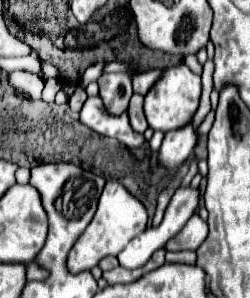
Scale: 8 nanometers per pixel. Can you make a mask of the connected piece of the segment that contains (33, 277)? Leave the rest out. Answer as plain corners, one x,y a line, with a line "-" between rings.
32,261
30,265
27,265
27,280
28,281
42,281
48,277
48,271
42,269
36,261

